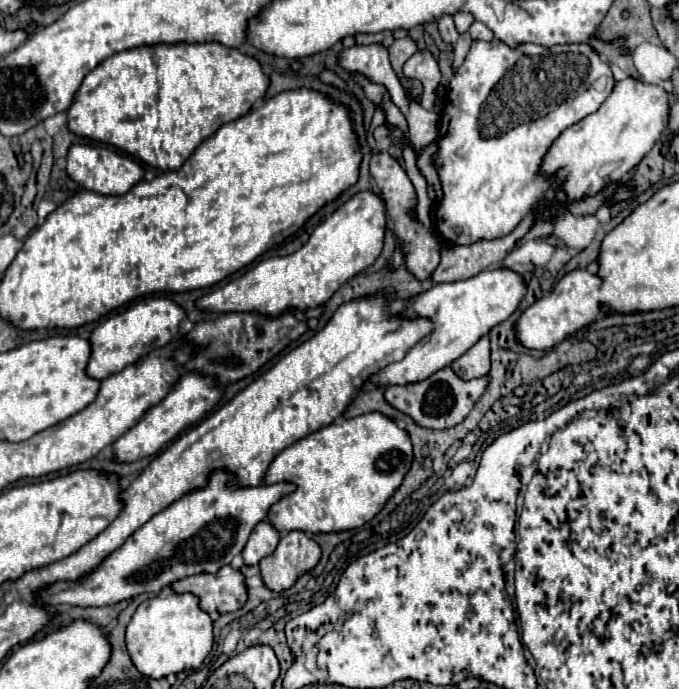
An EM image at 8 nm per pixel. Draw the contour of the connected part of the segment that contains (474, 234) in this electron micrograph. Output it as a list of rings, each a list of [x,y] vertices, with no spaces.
[[[474,41],[462,67],[450,81],[446,107],[440,117],[438,153],[434,155],[444,189],[438,213],[444,219],[444,229],[448,229],[452,237],[450,241],[458,235],[458,243],[468,245],[478,239],[504,237],[516,229],[524,213],[538,205],[554,185],[552,175],[540,173],[540,165],[554,139],[586,115],[594,113],[612,93],[614,83],[610,65],[586,43],[554,47],[526,43],[518,49],[510,49],[502,41]]]

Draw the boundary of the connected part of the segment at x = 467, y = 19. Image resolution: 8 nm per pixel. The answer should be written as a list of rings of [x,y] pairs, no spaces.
[[[456,13],[454,15],[454,25],[456,25],[458,33],[466,33],[468,27],[472,25],[472,21],[474,21],[474,17],[470,13]]]

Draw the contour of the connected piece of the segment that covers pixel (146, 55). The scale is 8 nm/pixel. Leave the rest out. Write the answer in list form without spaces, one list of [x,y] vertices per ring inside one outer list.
[[[216,41],[142,45],[108,57],[84,77],[70,109],[66,111],[68,129],[78,137],[114,145],[162,171],[174,171],[180,169],[192,151],[216,133],[220,125],[246,115],[250,107],[264,97],[266,89],[268,77],[262,73],[260,63],[234,47]]]

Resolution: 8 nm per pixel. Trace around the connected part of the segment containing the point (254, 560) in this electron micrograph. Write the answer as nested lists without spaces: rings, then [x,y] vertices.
[[[268,519],[260,521],[260,525],[256,525],[256,529],[252,531],[252,535],[250,535],[250,539],[242,551],[244,563],[246,565],[258,565],[260,559],[274,553],[278,541],[280,541],[280,533],[276,531],[276,527]]]

